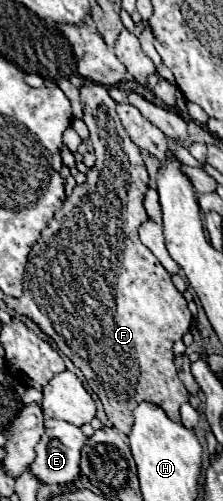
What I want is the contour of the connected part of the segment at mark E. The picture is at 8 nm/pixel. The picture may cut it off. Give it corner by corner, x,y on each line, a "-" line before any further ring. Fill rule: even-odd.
46,420
44,434
36,446
32,474
48,484
72,482
80,468
80,450
86,442
82,430
66,420

